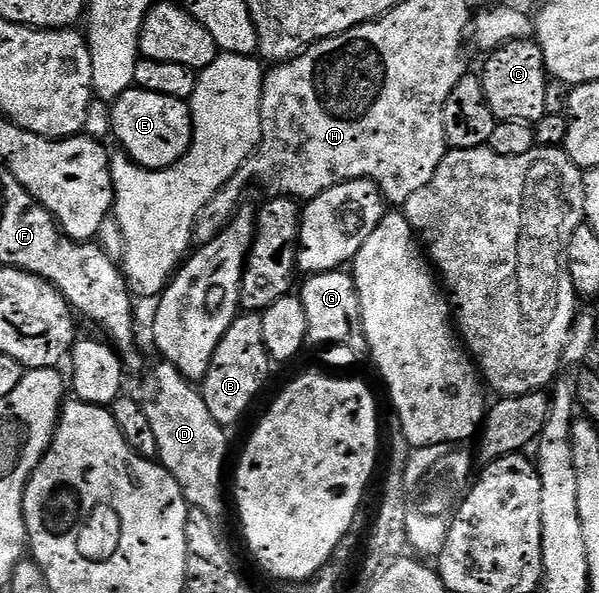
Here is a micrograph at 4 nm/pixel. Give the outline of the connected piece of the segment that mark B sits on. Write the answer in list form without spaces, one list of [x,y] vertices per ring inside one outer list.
[[[243,312],[224,331],[224,339],[212,355],[212,363],[200,382],[202,398],[212,411],[212,419],[224,427],[231,427],[250,409],[250,404],[258,397],[258,392],[270,377],[272,362],[264,347],[264,323],[256,313]]]

